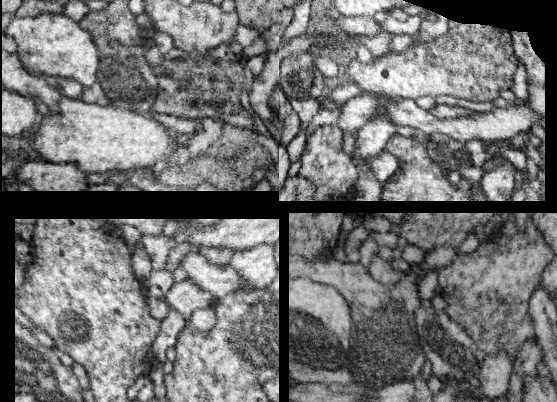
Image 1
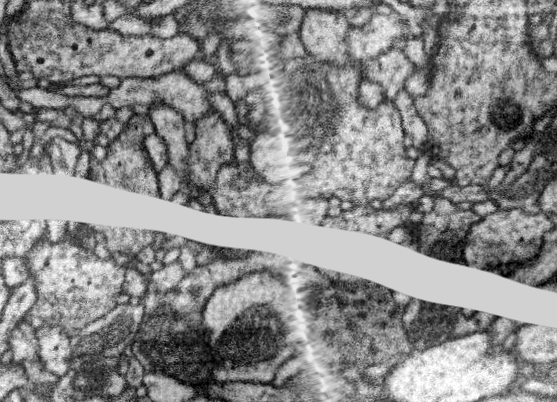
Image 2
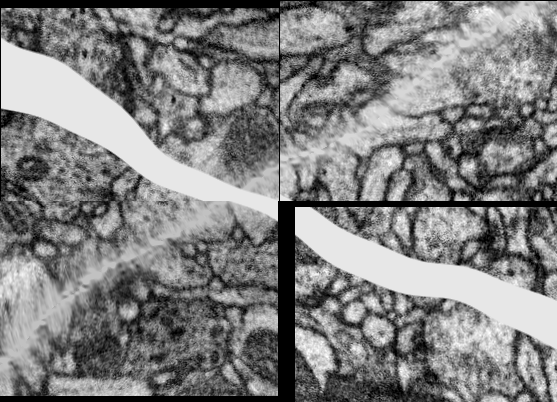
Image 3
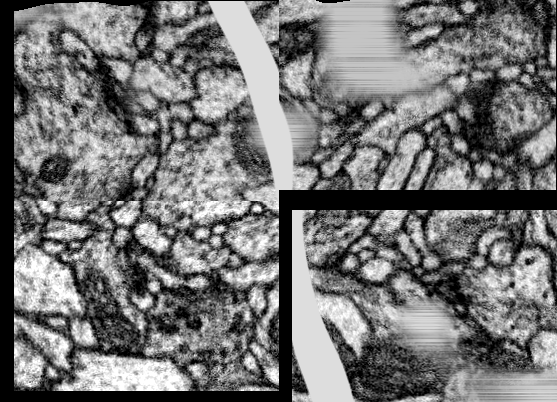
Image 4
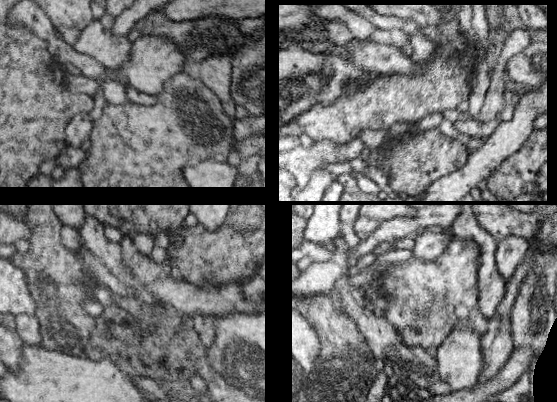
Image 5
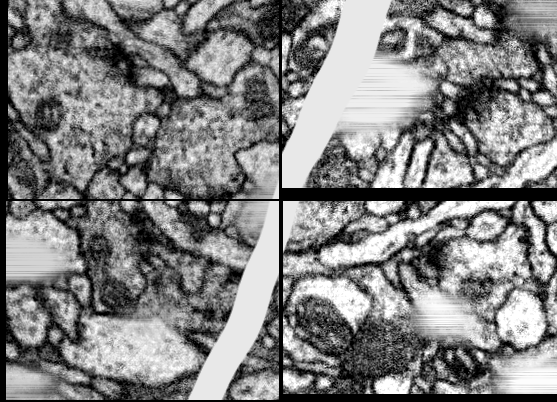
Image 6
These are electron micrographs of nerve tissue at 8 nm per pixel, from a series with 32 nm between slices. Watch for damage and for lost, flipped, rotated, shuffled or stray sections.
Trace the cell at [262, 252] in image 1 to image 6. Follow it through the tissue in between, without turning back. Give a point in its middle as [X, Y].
[224, 55]

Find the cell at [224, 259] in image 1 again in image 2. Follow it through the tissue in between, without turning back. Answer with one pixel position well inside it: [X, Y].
[356, 16]

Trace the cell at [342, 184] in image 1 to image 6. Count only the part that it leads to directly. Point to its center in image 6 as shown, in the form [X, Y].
[363, 142]

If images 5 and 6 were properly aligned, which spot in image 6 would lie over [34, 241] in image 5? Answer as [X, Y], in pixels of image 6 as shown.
[93, 208]

